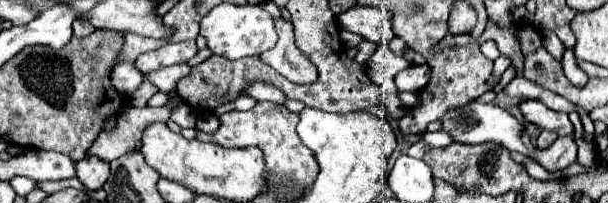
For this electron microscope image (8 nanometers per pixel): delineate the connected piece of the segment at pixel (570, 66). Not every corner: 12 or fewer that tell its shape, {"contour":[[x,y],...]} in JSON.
{"contour":[[572,50],[564,52],[564,74],[574,86],[588,82],[582,70],[574,62]]}

